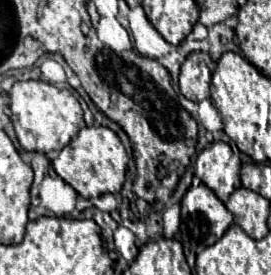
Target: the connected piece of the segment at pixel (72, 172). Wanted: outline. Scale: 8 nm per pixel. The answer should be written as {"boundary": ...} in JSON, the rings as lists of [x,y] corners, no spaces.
{"boundary":[[[83,127],[77,137],[53,161],[57,175],[67,181],[81,197],[93,199],[105,193],[119,193],[127,171],[127,153],[115,131],[109,127]]]}

